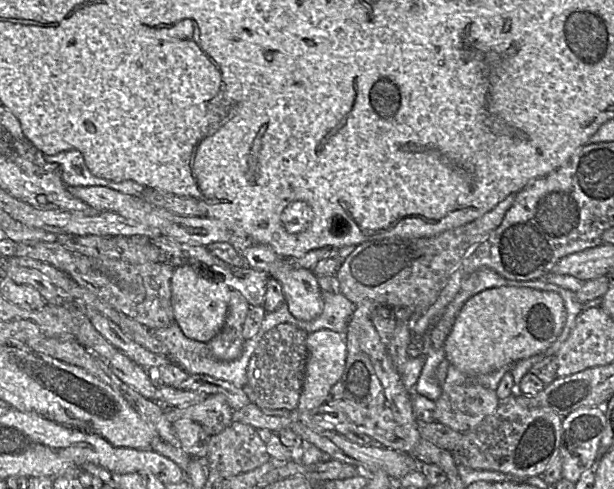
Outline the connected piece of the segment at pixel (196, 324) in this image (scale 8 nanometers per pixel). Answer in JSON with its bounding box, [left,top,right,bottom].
[171,265,231,343]

